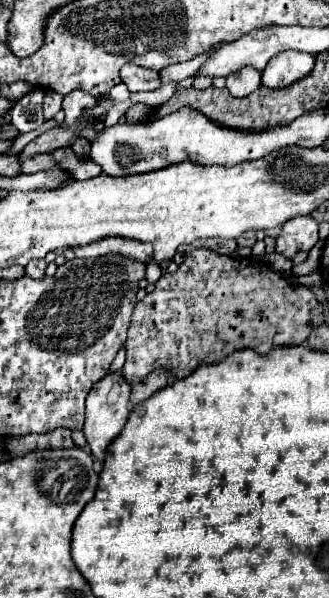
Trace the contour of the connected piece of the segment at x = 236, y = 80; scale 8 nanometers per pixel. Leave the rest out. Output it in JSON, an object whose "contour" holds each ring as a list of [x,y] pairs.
{"contour":[[[251,66],[235,72],[233,76],[227,76],[227,90],[231,92],[231,96],[237,98],[245,98],[247,94],[255,92],[259,86],[261,86],[261,72]]]}

